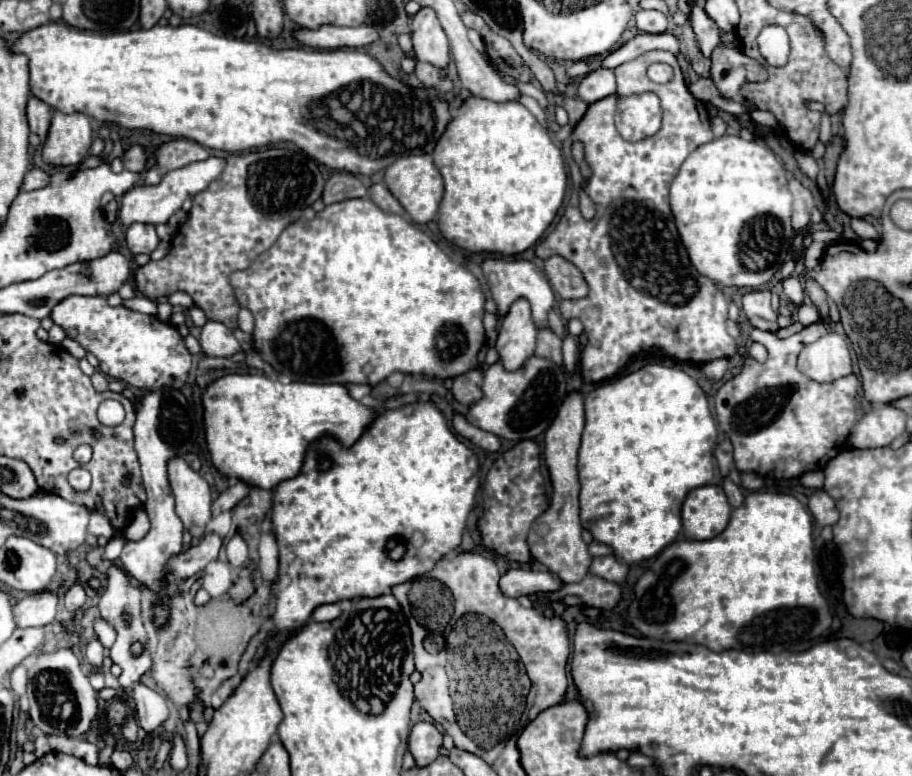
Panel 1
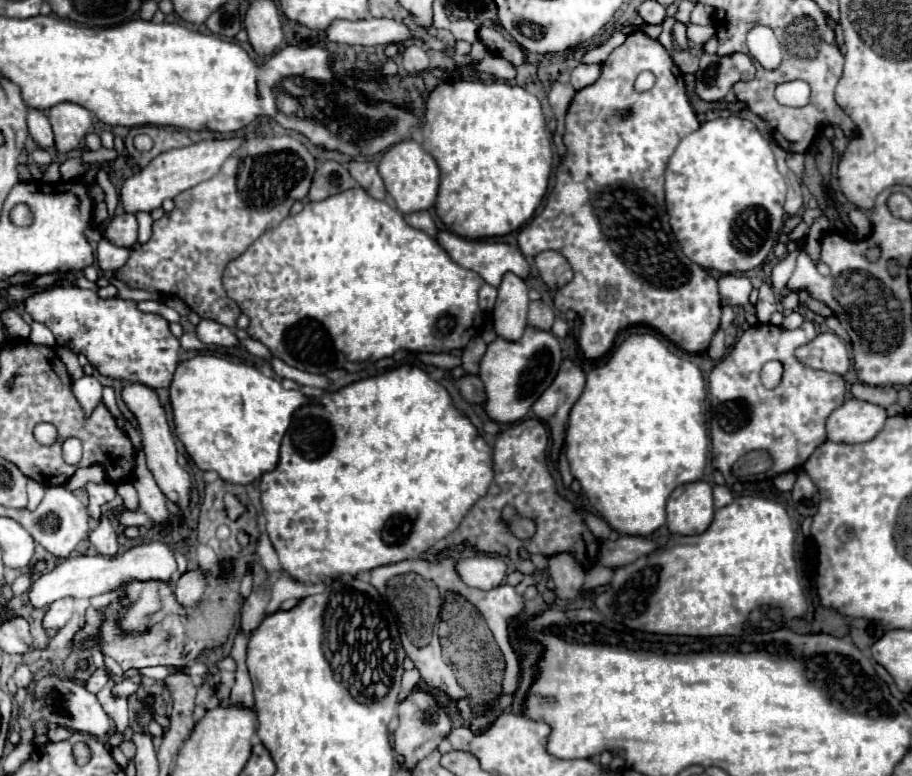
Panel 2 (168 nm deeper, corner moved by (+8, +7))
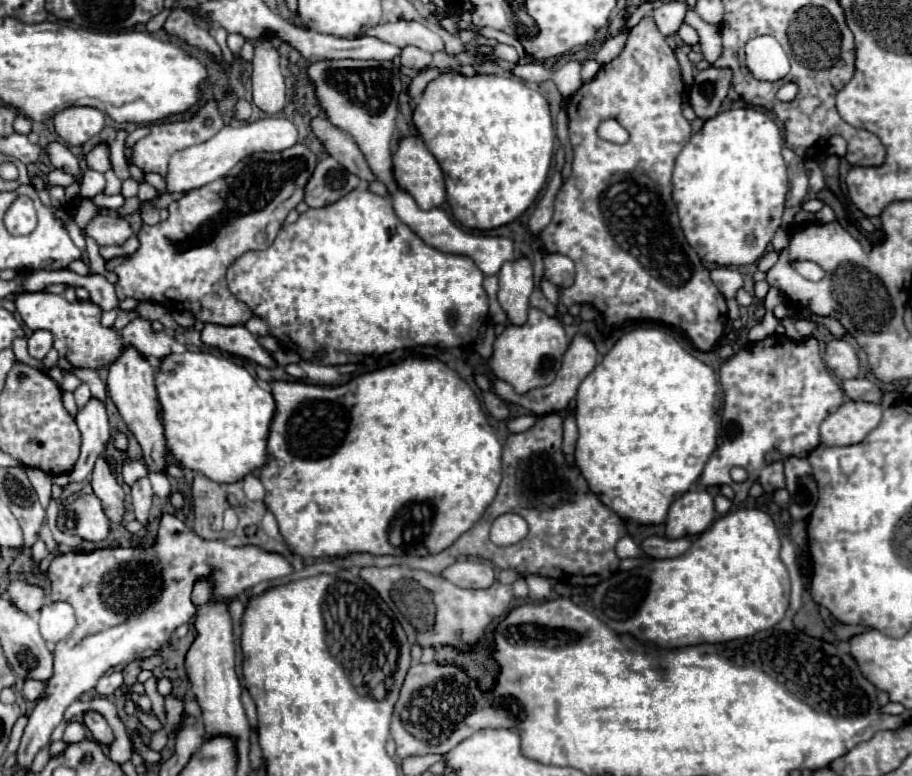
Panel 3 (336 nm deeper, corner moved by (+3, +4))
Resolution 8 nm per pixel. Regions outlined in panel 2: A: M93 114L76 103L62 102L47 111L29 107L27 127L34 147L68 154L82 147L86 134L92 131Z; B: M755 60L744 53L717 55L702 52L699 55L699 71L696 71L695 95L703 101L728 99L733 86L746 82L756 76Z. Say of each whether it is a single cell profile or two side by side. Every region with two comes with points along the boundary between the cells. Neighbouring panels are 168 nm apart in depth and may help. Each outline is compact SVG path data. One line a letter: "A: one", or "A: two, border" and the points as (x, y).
A: two, border (46, 111), (45, 113), (53, 134), (52, 149)
B: one

